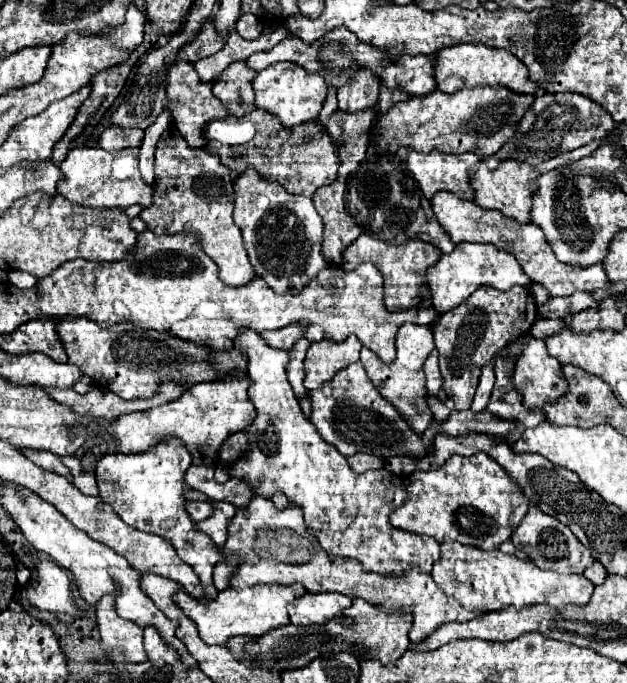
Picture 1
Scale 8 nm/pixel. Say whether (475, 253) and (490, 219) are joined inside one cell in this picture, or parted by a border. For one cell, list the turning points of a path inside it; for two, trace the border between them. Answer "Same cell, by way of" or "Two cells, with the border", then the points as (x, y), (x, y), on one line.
Two cells, with the border (455, 245), (460, 242), (493, 244), (495, 247), (512, 252), (526, 274)

